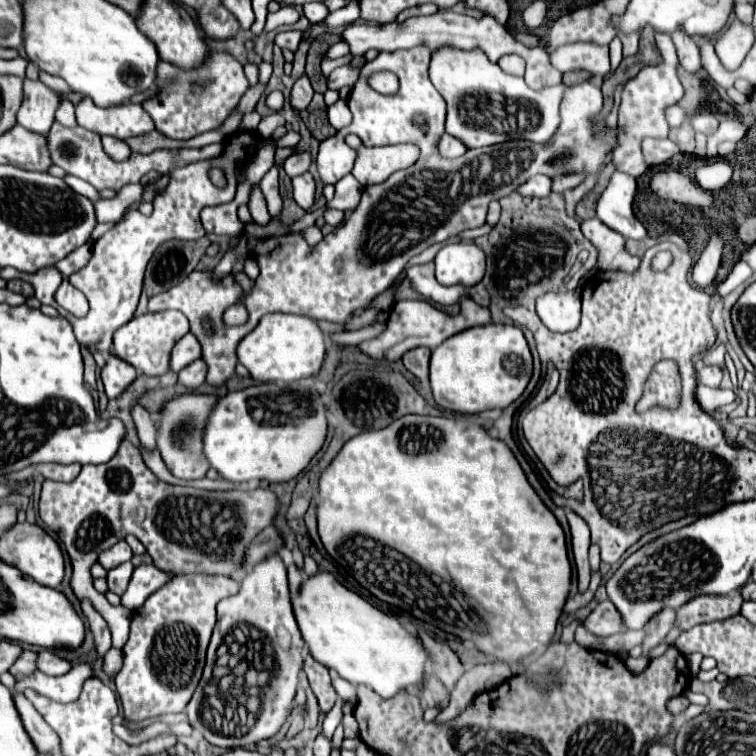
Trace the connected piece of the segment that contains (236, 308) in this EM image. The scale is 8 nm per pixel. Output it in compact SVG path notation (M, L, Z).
M236 304L228 308L224 313L224 322L227 325L241 325L248 318L248 312L243 304Z

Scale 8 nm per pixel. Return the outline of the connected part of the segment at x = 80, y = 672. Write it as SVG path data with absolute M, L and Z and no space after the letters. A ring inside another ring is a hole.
M86 663L74 665L62 677L48 677L40 671L34 671L32 675L26 675L24 679L18 679L12 693L24 693L24 689L34 689L34 691L40 691L42 695L46 695L50 699L56 699L60 703L70 703L80 695L82 683L90 675L92 675L92 671Z

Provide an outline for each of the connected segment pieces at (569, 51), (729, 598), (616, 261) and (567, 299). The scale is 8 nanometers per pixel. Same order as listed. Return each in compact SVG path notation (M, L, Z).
M596 43L562 45L550 55L550 61L560 73L568 71L588 71L590 75L610 73L608 45L596 45Z
M696 595L690 601L686 601L676 611L674 627L684 631L698 623L710 623L718 619L728 619L732 615L740 613L742 607L742 595Z
M600 219L582 221L582 233L592 245L598 249L600 257L596 269L600 271L636 271L640 265L638 257L632 257L624 251L624 237L610 227L606 227Z
M568 289L544 293L536 299L536 313L550 331L572 331L580 325L580 295Z

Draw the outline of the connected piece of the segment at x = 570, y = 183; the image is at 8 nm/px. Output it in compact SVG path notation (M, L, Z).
M572 175L572 177L558 177L558 179L554 179L554 191L562 193L566 189L574 189L576 185L580 185L582 179L584 177L576 177L576 175Z

